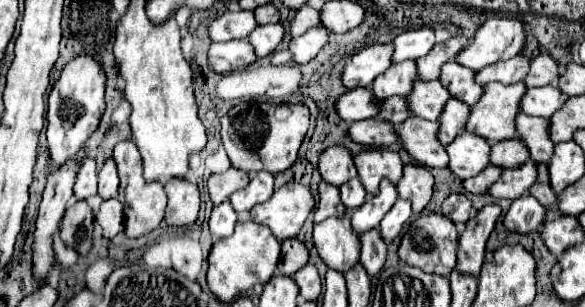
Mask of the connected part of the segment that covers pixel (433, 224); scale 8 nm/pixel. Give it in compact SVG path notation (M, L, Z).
M428 213L428 215L416 217L410 223L408 231L402 237L398 255L404 263L412 267L420 267L424 273L436 273L436 275L448 277L456 267L456 249L458 249L456 225L448 217L442 217L440 213Z

